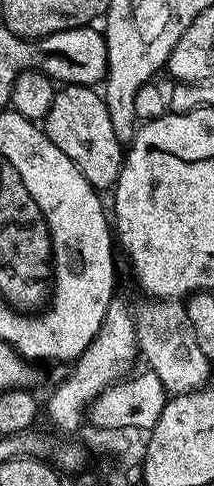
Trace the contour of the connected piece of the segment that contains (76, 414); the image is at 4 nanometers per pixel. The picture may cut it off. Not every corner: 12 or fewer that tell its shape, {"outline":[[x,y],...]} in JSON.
{"outline":[[114,299],[95,339],[49,397],[61,435],[138,360],[137,323]]}

